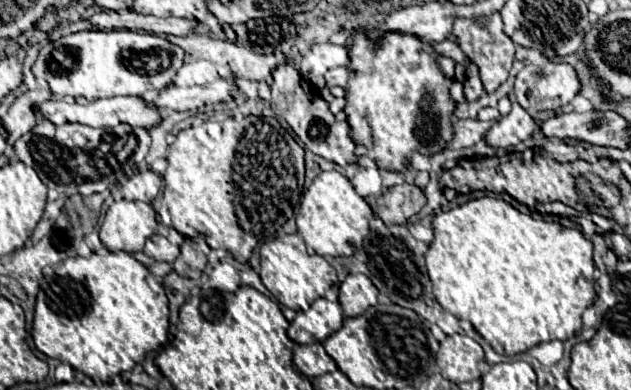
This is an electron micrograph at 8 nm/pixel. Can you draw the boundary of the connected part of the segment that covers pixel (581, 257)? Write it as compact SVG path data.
M490 196L470 200L454 210L434 216L432 228L434 242L426 252L426 266L436 300L456 318L472 322L496 352L514 356L528 352L540 342L564 342L580 332L582 312L596 300L592 242L584 238L580 230L564 228L556 222L534 220L532 216L520 214L504 200Z

